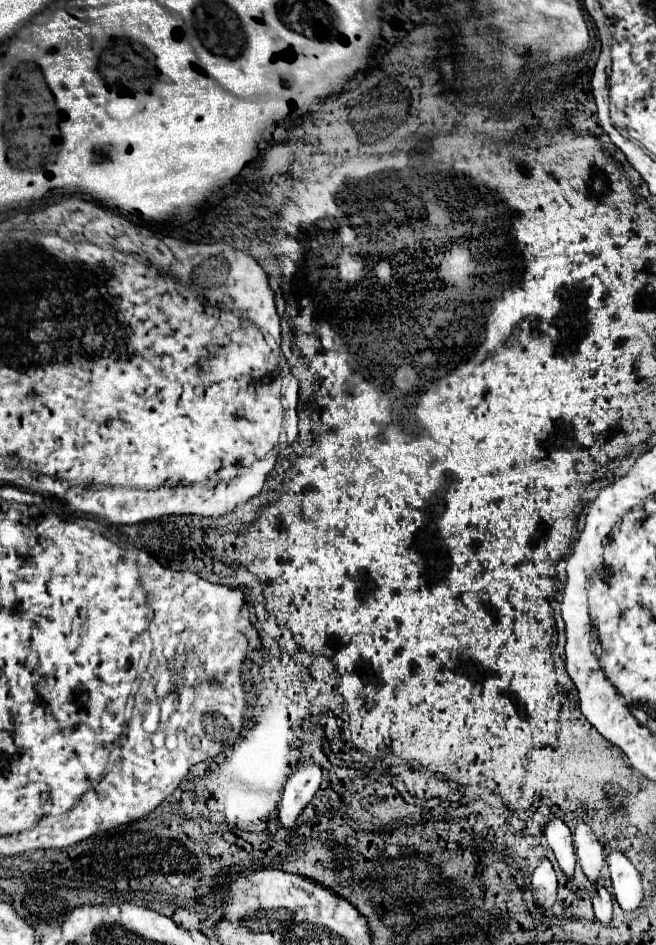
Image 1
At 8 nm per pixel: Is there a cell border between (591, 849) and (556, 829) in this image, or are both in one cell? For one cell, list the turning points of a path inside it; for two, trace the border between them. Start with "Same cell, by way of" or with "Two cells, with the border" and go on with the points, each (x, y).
Two cells, with the border (572, 828), (572, 839), (576, 850), (576, 857), (578, 863)

